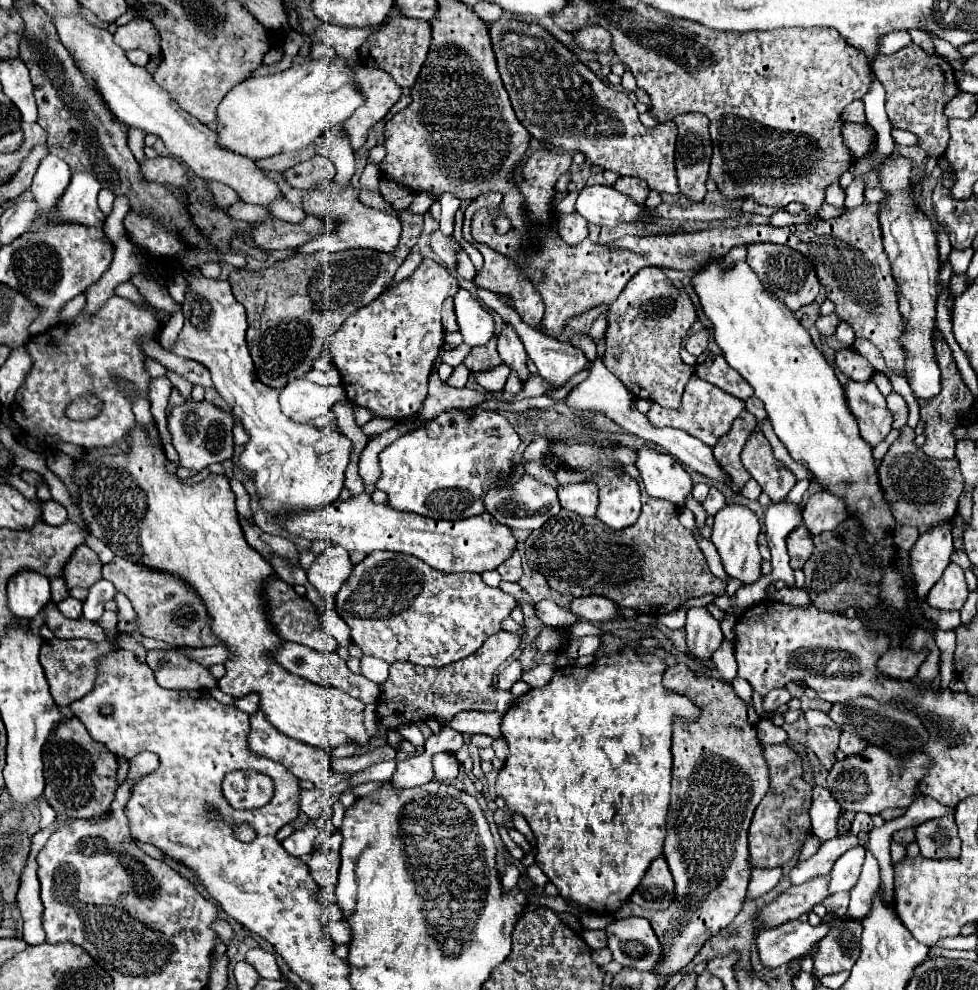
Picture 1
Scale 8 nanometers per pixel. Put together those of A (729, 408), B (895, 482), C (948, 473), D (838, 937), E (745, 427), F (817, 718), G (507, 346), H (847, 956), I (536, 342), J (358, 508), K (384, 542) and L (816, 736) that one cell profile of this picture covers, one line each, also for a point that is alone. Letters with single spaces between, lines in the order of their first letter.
A
B C
D H
E
F
G
I
J K
L

